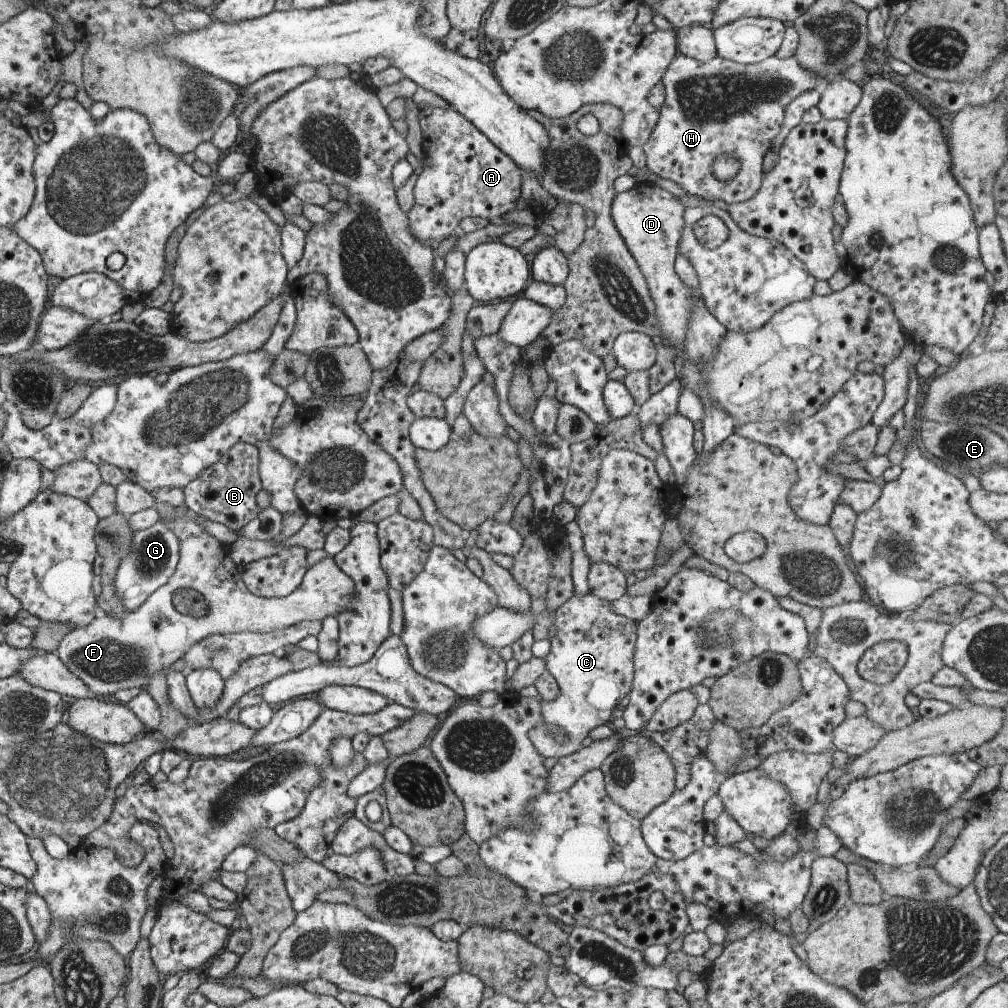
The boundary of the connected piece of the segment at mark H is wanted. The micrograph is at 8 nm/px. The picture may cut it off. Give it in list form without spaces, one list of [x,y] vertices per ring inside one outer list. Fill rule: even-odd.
[[[678,54],[678,56],[672,60],[672,63],[668,66],[667,72],[664,72],[661,79],[661,84],[665,89],[665,102],[659,109],[660,117],[657,120],[656,127],[653,129],[650,139],[640,146],[647,157],[646,167],[660,178],[669,179],[674,181],[676,184],[679,184],[682,189],[686,191],[686,194],[697,196],[706,202],[722,200],[728,205],[742,204],[742,202],[750,200],[750,198],[754,197],[756,192],[758,192],[758,188],[761,188],[762,175],[764,174],[762,169],[763,159],[767,155],[768,151],[770,151],[773,147],[773,141],[777,138],[777,135],[782,129],[782,124],[785,118],[784,113],[785,109],[788,107],[788,104],[790,104],[790,102],[795,100],[798,96],[801,96],[803,93],[818,88],[822,82],[822,76],[804,69],[801,65],[799,65],[799,62],[794,55],[786,59],[780,59],[773,55],[767,60],[752,64],[750,66],[740,65],[739,63],[721,58],[719,55],[709,62],[702,63],[696,61],[695,59],[682,56],[682,54]],[[721,155],[731,155],[732,159],[736,160],[737,164],[740,164],[740,168],[738,168],[736,176],[732,176],[732,179],[718,180],[718,178],[714,178],[712,174],[712,164],[714,160]]]

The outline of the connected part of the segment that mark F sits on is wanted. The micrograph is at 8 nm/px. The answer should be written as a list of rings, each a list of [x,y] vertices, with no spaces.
[[[185,505],[180,506],[179,508],[175,508],[175,512],[178,513],[174,515],[171,519],[167,519],[166,517],[160,517],[159,523],[163,523],[167,525],[167,528],[173,530],[173,532],[178,536],[179,539],[179,564],[178,570],[175,571],[175,574],[171,576],[171,580],[166,583],[164,586],[160,587],[158,591],[155,592],[154,595],[150,596],[146,603],[142,606],[138,607],[134,611],[126,611],[121,615],[112,615],[107,614],[104,617],[97,618],[96,620],[91,620],[87,625],[76,626],[72,629],[64,638],[60,641],[58,648],[54,651],[60,657],[60,660],[63,661],[65,665],[77,676],[80,677],[80,680],[83,680],[88,688],[91,688],[98,696],[98,698],[107,698],[112,699],[113,696],[118,691],[130,690],[130,689],[141,689],[144,690],[148,683],[151,682],[152,676],[156,675],[160,670],[167,669],[169,666],[172,666],[176,660],[180,660],[184,655],[187,654],[188,649],[197,642],[200,642],[203,638],[210,636],[211,634],[232,634],[232,633],[245,633],[245,632],[253,632],[253,633],[271,633],[276,631],[283,631],[285,628],[292,627],[295,624],[302,623],[303,621],[321,621],[324,617],[332,615],[336,617],[341,614],[343,610],[346,610],[351,603],[351,598],[355,595],[355,583],[339,567],[337,562],[328,555],[321,554],[318,561],[308,567],[306,573],[304,573],[302,582],[300,586],[285,597],[272,597],[271,599],[267,599],[266,597],[257,597],[255,594],[252,594],[248,588],[246,588],[246,584],[242,582],[242,576],[236,572],[230,572],[230,570],[226,570],[226,558],[228,558],[228,554],[224,552],[224,548],[222,548],[222,544],[218,542],[218,538],[212,536],[193,516],[194,513],[191,510],[188,510]]]

